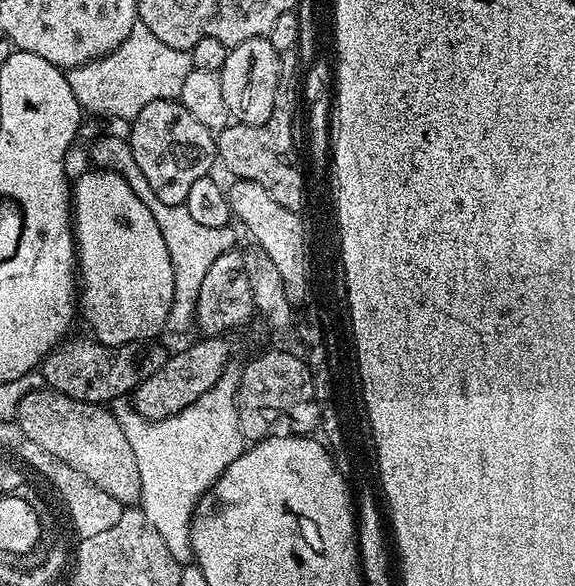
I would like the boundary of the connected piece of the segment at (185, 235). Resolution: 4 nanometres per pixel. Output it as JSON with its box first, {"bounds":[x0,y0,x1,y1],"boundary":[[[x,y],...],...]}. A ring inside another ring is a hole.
{"bounds":[89,135,237,317],"boundary":[[[124,135],[101,136],[89,148],[89,156],[93,159],[92,167],[107,172],[117,172],[135,190],[135,194],[155,214],[155,222],[159,226],[159,234],[163,234],[163,242],[167,242],[167,254],[171,254],[171,266],[175,270],[175,298],[171,302],[170,317],[192,317],[197,299],[199,286],[203,286],[203,274],[219,258],[219,254],[234,251],[237,236],[232,227],[203,226],[187,210],[184,204],[168,204],[159,202],[159,198],[151,190],[147,178],[139,174],[139,166],[135,166],[135,158],[131,154],[131,146]]]}

